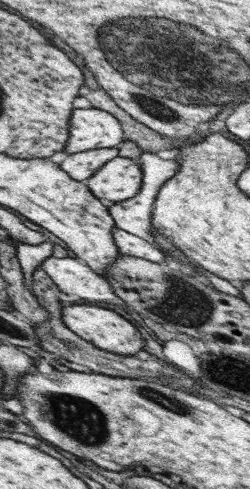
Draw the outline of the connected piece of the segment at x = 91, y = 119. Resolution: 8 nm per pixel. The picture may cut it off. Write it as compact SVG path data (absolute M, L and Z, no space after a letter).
M93 107L88 109L75 108L72 111L66 153L115 148L124 141L122 125L111 113Z

